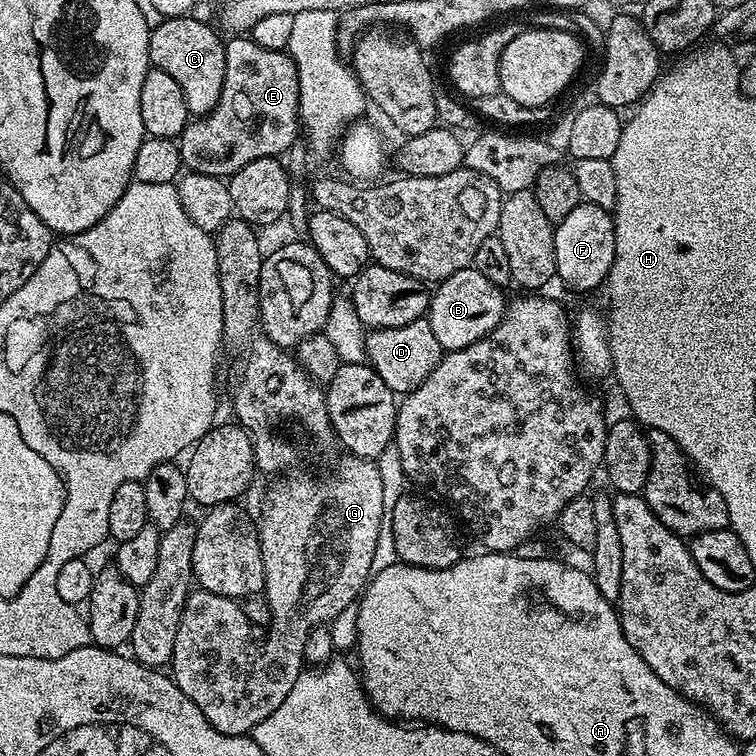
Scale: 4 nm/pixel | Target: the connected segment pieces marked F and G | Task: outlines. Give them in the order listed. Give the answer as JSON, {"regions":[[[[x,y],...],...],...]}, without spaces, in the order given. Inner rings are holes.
{"regions":[[[[582,202],[555,225],[554,231],[558,280],[576,292],[588,292],[599,284],[601,287],[608,279],[616,253],[616,221],[613,213],[597,204]]],[[[351,454],[345,455],[345,460],[337,466],[336,472],[332,472],[329,476],[324,476],[321,480],[280,480],[268,493],[264,496],[264,505],[260,508],[260,532],[258,528],[258,539],[260,541],[260,557],[264,563],[264,591],[263,595],[266,597],[266,607],[270,613],[270,627],[267,629],[266,634],[272,638],[272,644],[276,644],[276,640],[280,640],[280,648],[284,648],[284,640],[288,640],[288,688],[294,690],[294,686],[298,682],[298,678],[302,675],[302,669],[305,667],[306,661],[304,658],[304,647],[310,638],[312,631],[321,626],[328,626],[336,616],[342,614],[347,607],[355,605],[359,601],[366,585],[369,583],[370,577],[373,575],[371,570],[371,563],[374,557],[374,548],[378,546],[378,532],[379,528],[386,524],[386,509],[383,506],[383,490],[382,490],[382,477],[379,473],[379,468],[375,460],[363,460],[361,456],[353,456]]]]}

